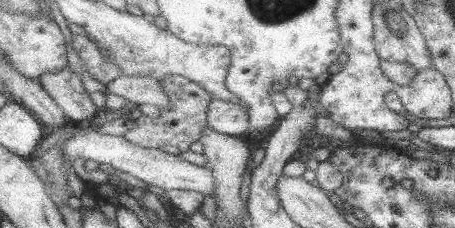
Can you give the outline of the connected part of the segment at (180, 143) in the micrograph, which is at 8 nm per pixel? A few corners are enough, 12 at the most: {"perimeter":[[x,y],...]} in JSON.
{"perimeter":[[179,74],[161,82],[172,107],[125,136],[178,155],[208,126],[214,94]]}

